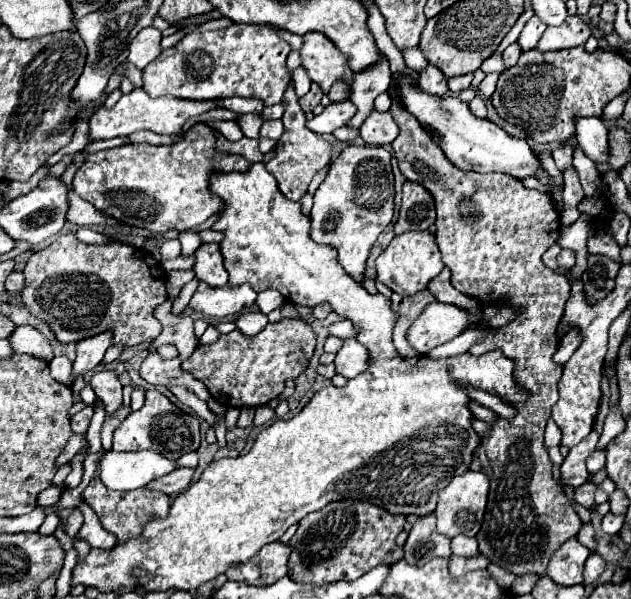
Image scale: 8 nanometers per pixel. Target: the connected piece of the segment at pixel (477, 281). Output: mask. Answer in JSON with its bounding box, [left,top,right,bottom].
[389,100,581,576]

